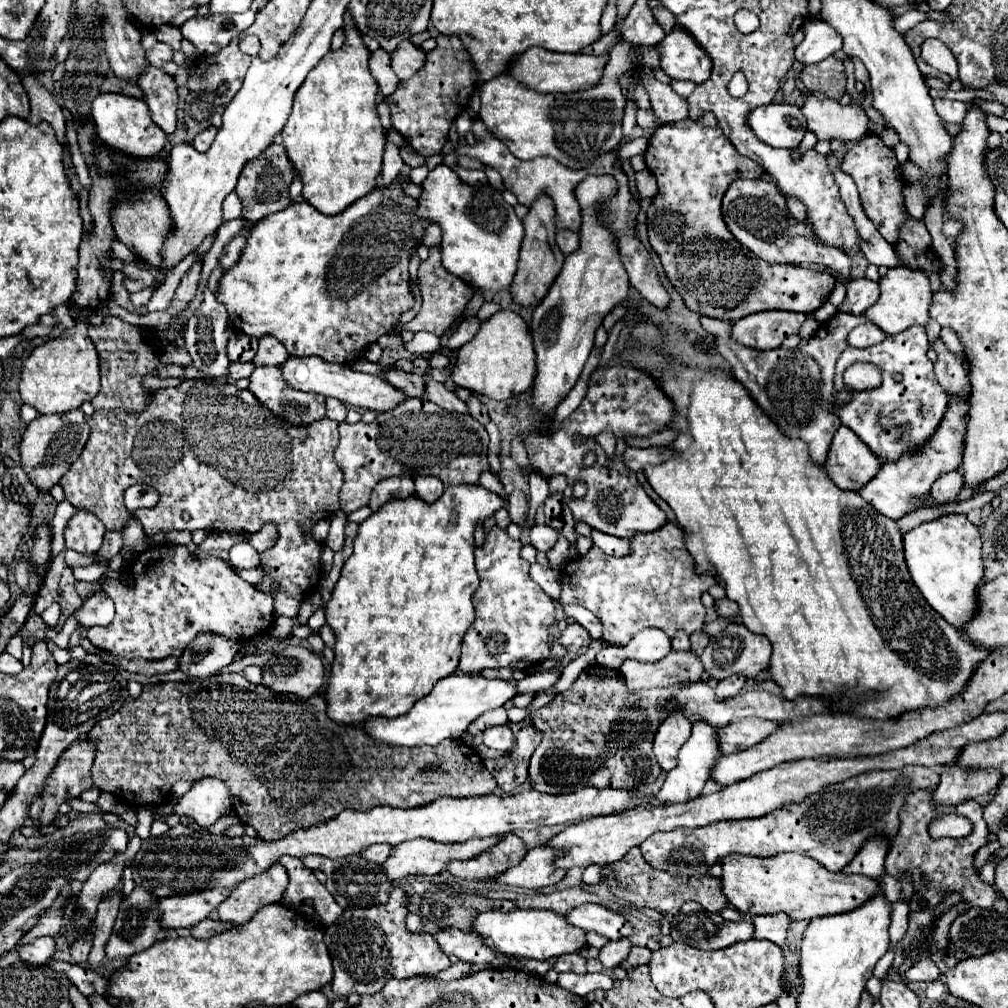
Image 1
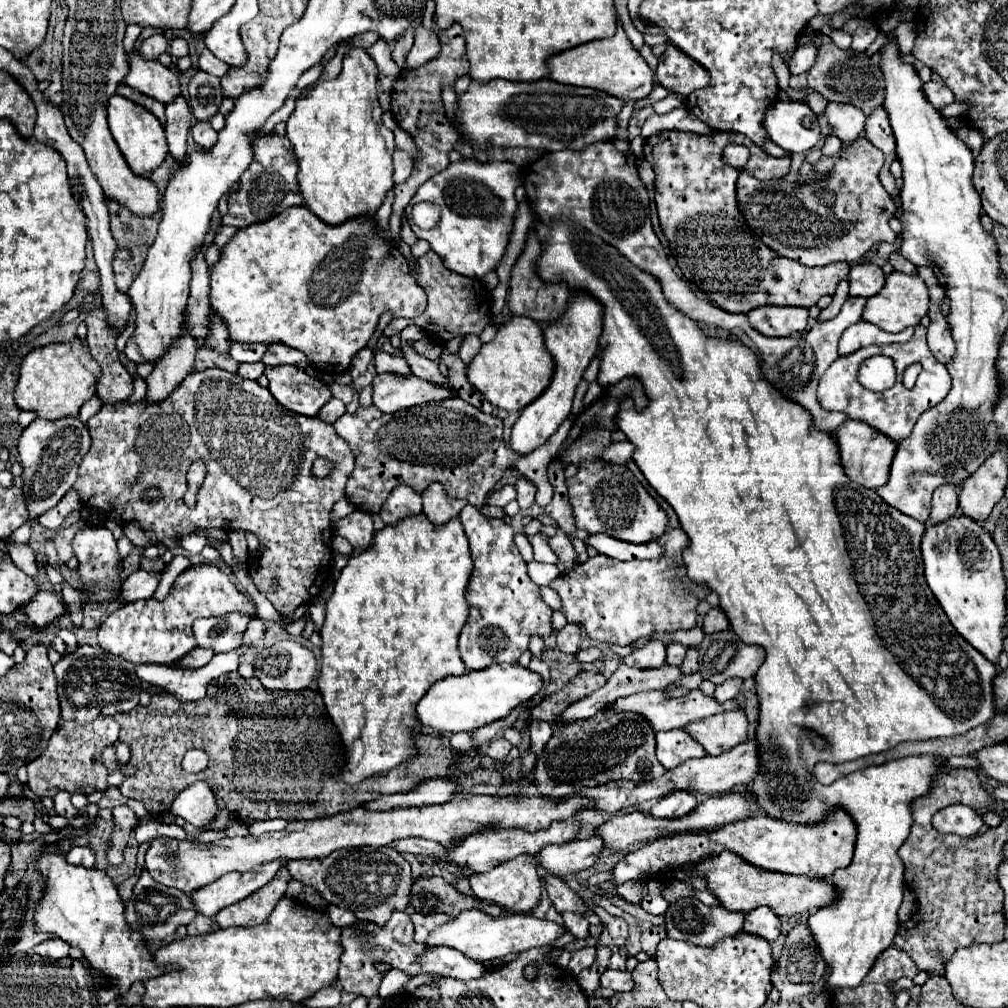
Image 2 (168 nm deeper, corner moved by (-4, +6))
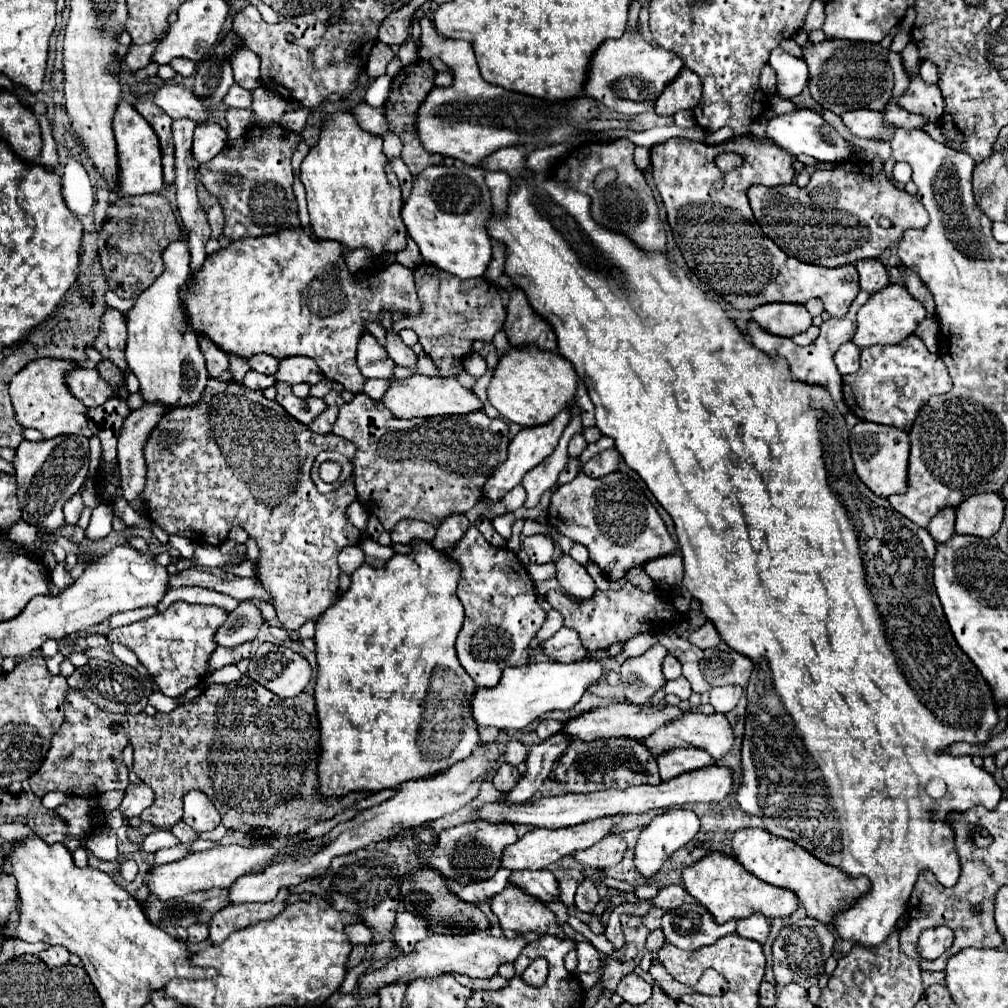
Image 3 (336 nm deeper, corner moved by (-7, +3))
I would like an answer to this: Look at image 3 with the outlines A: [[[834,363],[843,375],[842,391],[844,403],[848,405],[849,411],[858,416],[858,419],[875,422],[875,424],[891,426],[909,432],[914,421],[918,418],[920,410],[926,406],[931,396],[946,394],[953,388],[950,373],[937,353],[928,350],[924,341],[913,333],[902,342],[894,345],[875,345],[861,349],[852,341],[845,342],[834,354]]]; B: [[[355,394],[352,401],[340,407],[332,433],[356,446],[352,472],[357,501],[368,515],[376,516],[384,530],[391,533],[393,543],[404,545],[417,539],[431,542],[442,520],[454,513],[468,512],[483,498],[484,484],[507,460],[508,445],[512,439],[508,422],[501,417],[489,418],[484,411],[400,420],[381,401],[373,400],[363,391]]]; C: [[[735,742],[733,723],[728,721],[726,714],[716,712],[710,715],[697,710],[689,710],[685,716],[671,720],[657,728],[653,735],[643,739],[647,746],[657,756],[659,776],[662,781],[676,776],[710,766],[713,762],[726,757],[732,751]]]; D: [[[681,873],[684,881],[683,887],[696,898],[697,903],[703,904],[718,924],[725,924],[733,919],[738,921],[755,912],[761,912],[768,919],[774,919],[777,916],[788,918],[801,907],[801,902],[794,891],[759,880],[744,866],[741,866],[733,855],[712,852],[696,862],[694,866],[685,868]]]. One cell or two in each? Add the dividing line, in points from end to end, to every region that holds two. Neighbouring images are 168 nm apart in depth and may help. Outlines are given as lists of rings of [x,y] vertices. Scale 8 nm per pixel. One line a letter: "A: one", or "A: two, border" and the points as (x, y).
A: two, border (861, 349), (858, 368), (854, 372), (843, 375)
B: two, border (435, 527), (423, 519), (404, 518), (392, 528), (391, 532)
C: two, border (657, 757), (664, 750), (672, 747), (699, 747), (714, 761)
D: one

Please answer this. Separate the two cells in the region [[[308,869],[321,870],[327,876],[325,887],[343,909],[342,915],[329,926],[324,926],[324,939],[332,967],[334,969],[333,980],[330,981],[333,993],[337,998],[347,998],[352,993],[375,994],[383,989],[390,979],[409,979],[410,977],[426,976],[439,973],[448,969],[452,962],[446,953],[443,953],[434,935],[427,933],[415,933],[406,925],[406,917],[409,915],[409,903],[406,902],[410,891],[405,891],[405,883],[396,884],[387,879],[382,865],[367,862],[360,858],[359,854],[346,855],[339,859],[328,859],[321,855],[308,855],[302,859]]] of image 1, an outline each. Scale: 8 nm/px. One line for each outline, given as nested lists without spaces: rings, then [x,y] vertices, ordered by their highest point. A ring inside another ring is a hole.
[[[359,854],[346,855],[335,860],[324,858],[321,855],[308,855],[302,859],[302,862],[308,869],[318,869],[326,874],[325,887],[343,910],[347,907],[365,908],[372,906],[372,904],[386,904],[388,902],[388,894],[392,889],[393,882],[387,879],[382,865],[367,862],[360,858]]]
[[[393,883],[386,904],[372,904],[365,908],[347,907],[339,918],[323,927],[323,942],[334,969],[330,983],[337,998],[347,998],[352,993],[361,996],[375,994],[390,979],[403,980],[436,974],[452,965],[434,935],[415,933],[407,928],[405,920],[409,915],[409,903],[406,898],[410,891],[405,891],[403,886],[406,886],[405,883]]]

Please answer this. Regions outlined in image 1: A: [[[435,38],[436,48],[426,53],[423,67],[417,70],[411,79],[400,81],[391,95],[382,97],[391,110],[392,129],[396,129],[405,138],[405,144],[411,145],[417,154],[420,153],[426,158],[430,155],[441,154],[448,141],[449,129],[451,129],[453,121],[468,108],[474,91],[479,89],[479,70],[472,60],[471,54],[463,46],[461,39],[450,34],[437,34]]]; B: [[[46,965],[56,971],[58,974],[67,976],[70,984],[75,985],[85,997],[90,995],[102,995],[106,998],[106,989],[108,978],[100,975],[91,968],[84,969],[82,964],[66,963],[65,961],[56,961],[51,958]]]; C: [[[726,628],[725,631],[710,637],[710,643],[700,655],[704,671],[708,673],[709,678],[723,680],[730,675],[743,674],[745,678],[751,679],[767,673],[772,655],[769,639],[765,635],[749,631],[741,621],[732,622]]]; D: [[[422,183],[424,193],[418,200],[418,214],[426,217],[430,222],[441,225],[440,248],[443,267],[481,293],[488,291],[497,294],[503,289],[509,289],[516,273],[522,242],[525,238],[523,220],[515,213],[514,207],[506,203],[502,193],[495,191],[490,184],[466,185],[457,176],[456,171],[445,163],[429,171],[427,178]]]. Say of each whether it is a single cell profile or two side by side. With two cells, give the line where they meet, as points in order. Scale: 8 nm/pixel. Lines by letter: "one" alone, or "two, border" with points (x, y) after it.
A: one
B: one
C: one
D: one

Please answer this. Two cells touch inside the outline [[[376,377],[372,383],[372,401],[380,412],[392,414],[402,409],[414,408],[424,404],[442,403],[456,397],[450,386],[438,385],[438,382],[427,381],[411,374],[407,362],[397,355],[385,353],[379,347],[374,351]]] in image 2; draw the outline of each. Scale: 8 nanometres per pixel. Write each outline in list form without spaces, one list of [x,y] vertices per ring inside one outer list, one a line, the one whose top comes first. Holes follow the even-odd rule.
[[[379,347],[374,351],[375,371],[381,373],[395,373],[398,375],[408,375],[411,371],[408,369],[407,362],[397,355],[385,353]]]
[[[377,374],[372,383],[372,401],[380,412],[392,414],[424,404],[442,403],[456,397],[450,386],[438,385],[412,374]]]

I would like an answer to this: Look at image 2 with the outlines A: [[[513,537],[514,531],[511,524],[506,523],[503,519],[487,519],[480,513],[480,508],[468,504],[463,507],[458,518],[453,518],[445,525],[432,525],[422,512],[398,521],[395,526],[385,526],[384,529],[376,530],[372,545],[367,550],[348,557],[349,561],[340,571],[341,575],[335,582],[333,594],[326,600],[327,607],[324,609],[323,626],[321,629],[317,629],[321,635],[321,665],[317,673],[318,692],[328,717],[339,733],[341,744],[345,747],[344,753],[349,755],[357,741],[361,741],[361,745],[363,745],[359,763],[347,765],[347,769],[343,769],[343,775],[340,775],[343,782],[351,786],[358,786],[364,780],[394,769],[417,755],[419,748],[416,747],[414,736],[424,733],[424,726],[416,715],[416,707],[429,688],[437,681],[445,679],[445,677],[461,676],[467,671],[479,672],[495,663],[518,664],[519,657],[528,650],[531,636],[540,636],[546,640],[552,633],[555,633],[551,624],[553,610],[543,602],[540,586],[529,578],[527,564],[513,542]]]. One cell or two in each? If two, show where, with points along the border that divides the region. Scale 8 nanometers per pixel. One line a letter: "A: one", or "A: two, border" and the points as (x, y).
A: two, border (458, 518), (472, 560), (463, 595), (468, 613), (457, 637), (457, 650), (467, 670)

